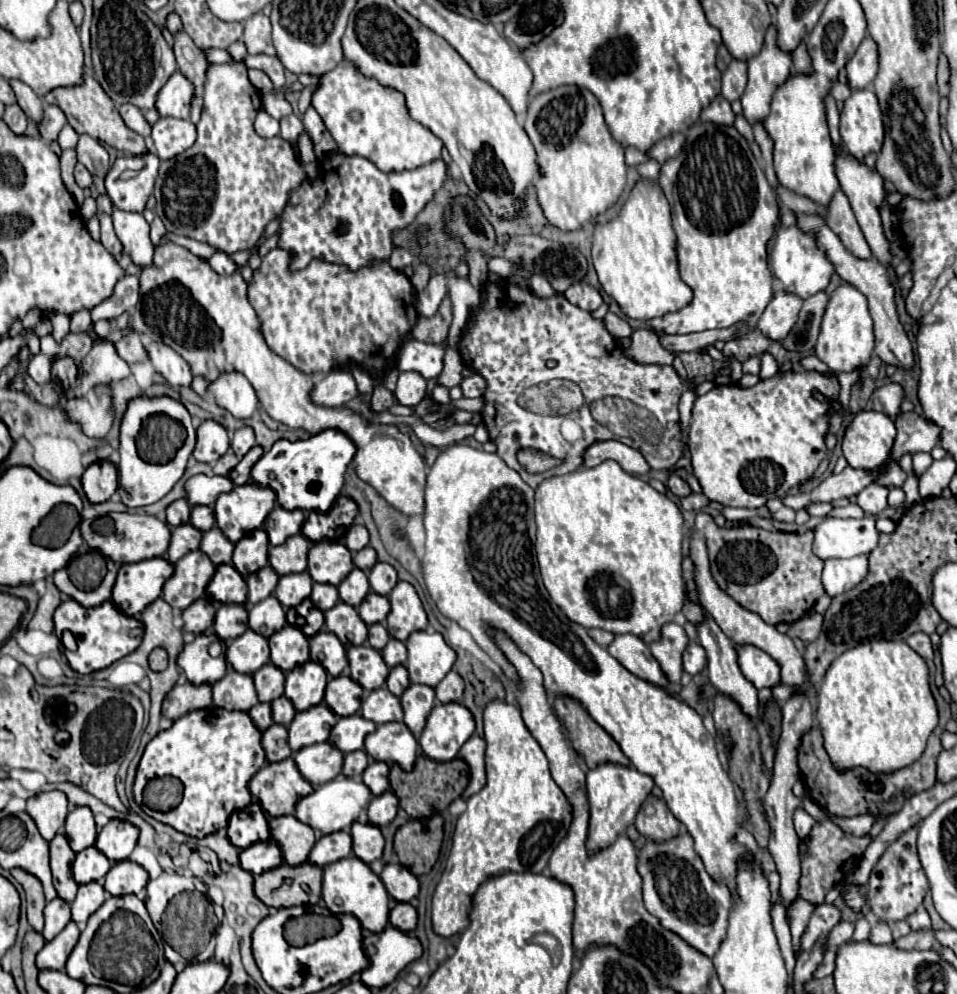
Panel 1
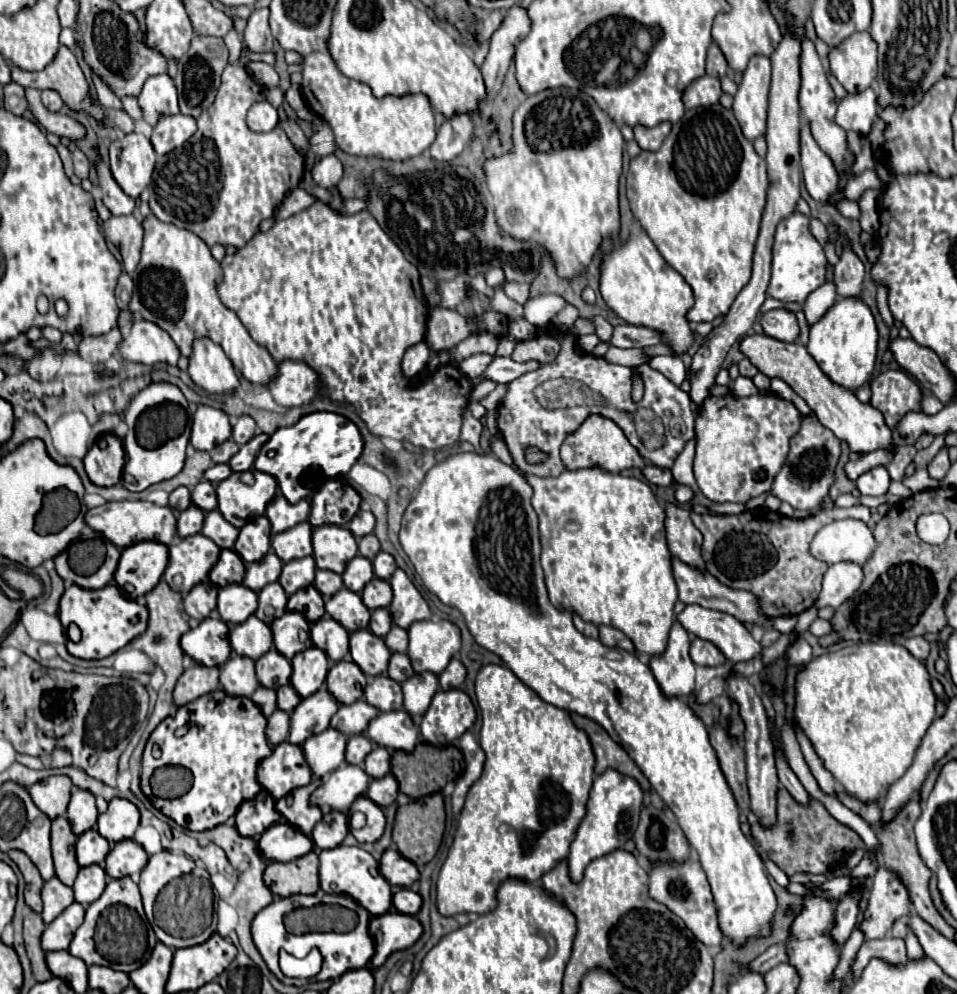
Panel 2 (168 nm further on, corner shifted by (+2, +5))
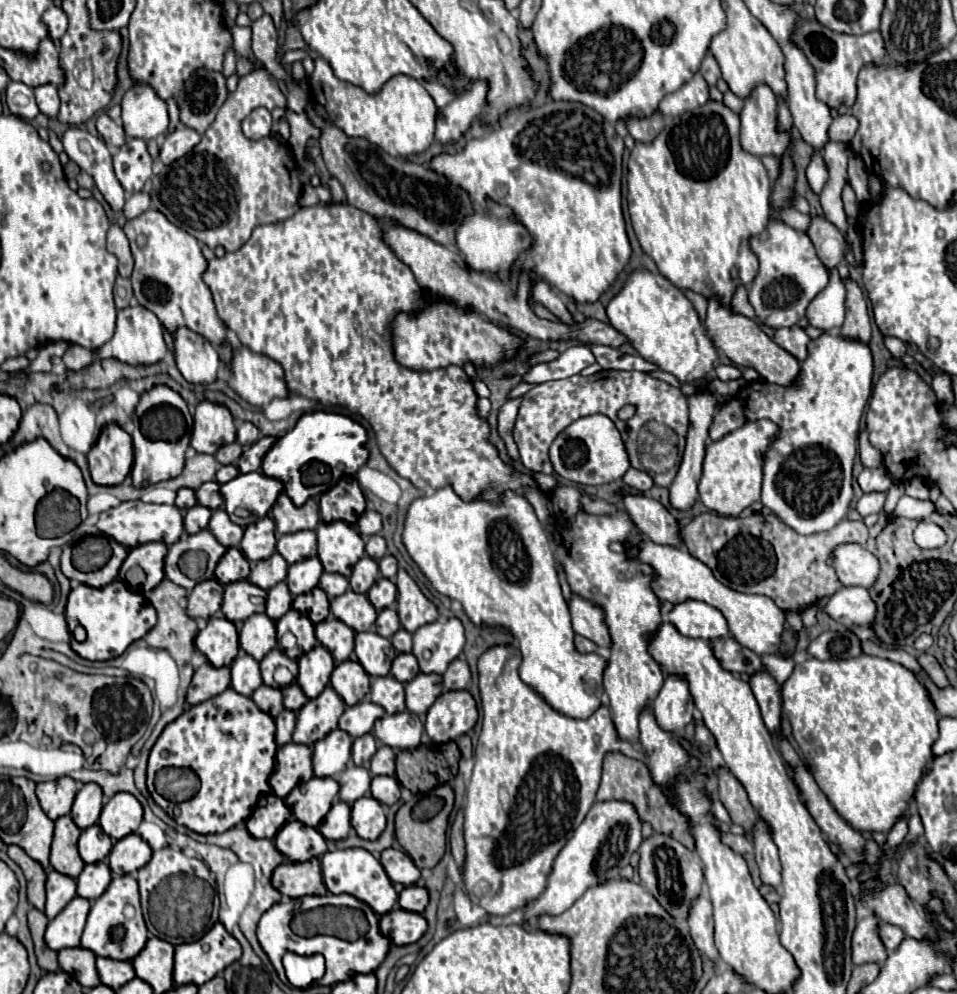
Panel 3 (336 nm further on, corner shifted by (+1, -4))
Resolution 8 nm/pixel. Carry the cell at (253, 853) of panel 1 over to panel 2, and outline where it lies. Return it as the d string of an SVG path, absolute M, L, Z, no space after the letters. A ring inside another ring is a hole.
M275 823L259 839L259 851L265 859L293 861L315 847L311 835L295 829L291 823Z

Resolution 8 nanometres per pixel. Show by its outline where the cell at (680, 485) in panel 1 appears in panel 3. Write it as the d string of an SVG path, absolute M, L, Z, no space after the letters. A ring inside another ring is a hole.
M630 468L630 470L624 474L622 480L624 480L628 486L632 486L632 488L636 488L636 490L640 490L640 492L646 492L646 490L650 490L650 488L654 486L650 474L646 474L646 472L642 472L642 470L636 470L636 468Z

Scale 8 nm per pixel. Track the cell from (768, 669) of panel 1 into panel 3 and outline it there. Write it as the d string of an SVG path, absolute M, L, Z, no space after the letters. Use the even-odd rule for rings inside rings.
M706 602L676 604L670 612L670 622L680 634L688 638L702 638L706 642L728 634L726 618L720 614L720 610L708 606Z

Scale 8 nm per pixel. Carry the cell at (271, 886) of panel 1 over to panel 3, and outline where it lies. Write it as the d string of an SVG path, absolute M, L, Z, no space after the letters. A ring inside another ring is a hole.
M312 858L308 862L284 862L272 874L272 886L288 898L302 898L308 894L324 896L326 886L322 882L320 860Z

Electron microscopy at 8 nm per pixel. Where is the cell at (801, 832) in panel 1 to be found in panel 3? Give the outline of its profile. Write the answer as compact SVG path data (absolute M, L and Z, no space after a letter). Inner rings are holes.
M762 670L754 676L750 676L750 686L752 686L752 692L758 700L762 720L764 720L770 736L776 740L780 734L780 714L782 714L778 684L774 682L774 678L768 672Z

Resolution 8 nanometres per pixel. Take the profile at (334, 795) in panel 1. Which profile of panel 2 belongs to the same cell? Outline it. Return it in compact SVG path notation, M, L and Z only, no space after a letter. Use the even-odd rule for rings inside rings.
M343 763L323 781L325 783L319 789L315 789L315 793L311 795L311 803L319 805L323 811L339 809L341 813L347 813L351 803L359 795L367 793L371 777L363 771L363 767Z

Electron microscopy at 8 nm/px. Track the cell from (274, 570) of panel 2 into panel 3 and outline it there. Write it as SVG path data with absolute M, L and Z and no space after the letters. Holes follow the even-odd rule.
M276 552L270 558L252 564L252 572L250 572L248 580L252 584L260 586L262 590L270 590L272 586L276 586L278 582L282 582L286 578L286 570L288 570L286 560Z

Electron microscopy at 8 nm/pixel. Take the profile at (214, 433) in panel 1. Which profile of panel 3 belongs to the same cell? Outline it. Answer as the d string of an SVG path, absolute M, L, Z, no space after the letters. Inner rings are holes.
M200 402L194 414L192 448L202 454L214 454L220 446L236 440L234 418L226 406Z

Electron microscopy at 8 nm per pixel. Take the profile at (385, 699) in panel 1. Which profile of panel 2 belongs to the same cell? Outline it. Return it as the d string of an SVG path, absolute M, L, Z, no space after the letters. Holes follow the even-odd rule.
M385 673L377 675L365 689L367 703L375 705L379 711L397 711L403 707L401 685L389 679Z

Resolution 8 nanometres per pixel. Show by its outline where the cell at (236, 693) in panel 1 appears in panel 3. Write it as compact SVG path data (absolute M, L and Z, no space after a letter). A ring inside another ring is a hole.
M240 652L234 662L230 664L230 674L232 674L232 682L230 686L238 692L238 694L244 694L244 696L252 696L256 688L262 686L262 676L260 676L260 668L258 668L258 662L246 654L246 652Z

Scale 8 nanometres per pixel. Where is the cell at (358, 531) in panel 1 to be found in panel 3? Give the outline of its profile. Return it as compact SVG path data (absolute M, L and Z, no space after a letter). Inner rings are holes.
M366 510L360 520L358 520L358 532L366 538L366 536L374 536L374 534L380 534L382 530L382 520L380 520L380 514L374 512L374 510Z

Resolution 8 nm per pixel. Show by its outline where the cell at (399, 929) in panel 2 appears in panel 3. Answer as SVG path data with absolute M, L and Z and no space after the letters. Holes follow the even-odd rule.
M394 908L380 918L380 932L390 938L394 946L414 944L424 936L426 920L422 914L412 914L402 908Z

